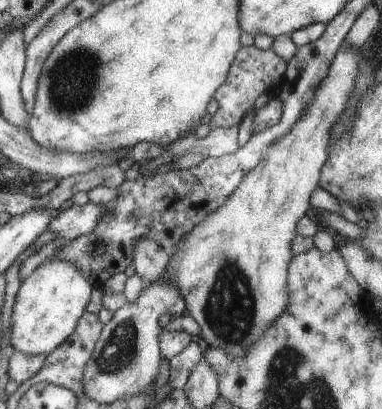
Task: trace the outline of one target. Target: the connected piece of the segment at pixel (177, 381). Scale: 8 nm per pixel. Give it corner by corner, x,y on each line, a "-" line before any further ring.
195,338
185,349
169,360
168,383
173,389
184,388
186,381
189,380
189,374
203,357
203,348
204,345

